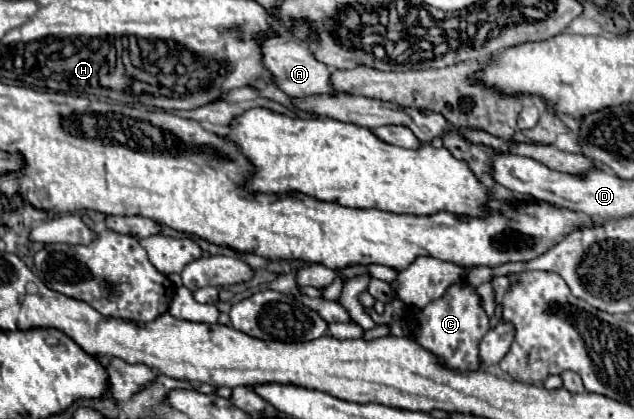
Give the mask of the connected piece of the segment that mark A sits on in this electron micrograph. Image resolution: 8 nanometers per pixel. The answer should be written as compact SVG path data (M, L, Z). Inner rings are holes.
M269 36L263 40L263 62L271 70L275 84L293 98L307 98L317 94L329 94L335 96L337 90L331 82L331 68L327 64L321 64L313 52L309 52L307 44L301 40L291 40L283 36Z

